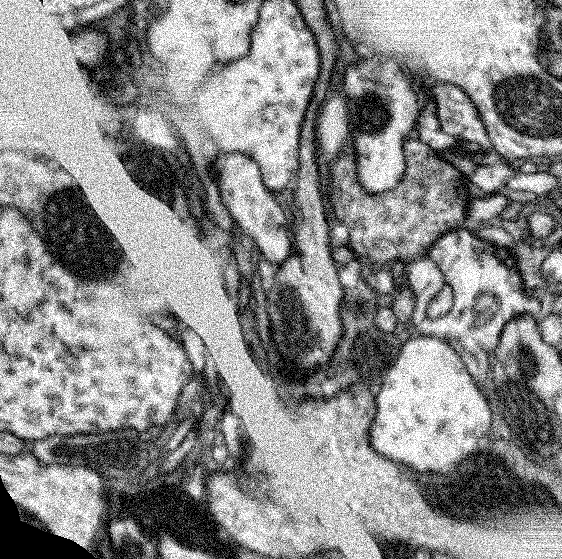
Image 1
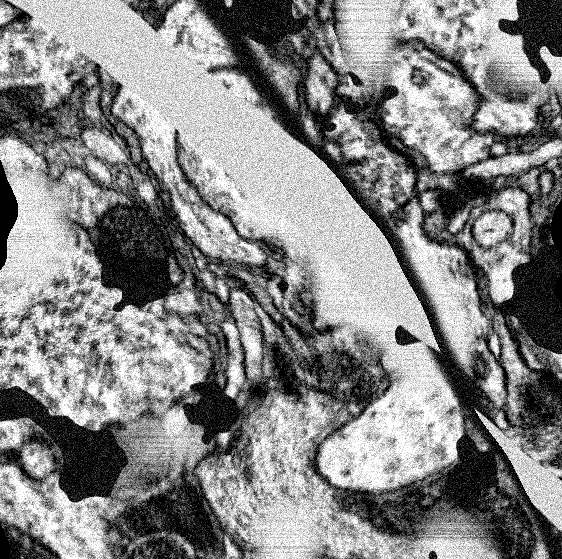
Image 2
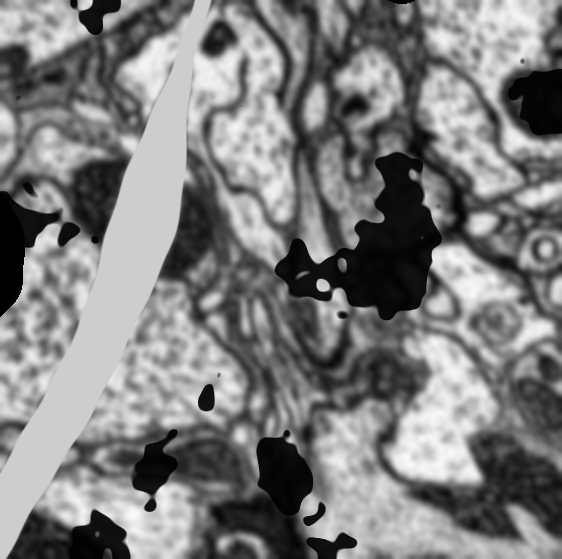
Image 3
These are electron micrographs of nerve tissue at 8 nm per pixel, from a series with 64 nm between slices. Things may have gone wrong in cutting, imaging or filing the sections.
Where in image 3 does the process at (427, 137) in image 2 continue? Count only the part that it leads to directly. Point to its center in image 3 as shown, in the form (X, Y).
(453, 115)

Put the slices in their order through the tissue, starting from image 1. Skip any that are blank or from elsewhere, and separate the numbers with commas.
1, 3, 2

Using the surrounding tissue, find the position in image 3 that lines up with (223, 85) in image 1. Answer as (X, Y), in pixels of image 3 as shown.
(224, 131)

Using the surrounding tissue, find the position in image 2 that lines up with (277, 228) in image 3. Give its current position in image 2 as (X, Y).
(259, 243)

